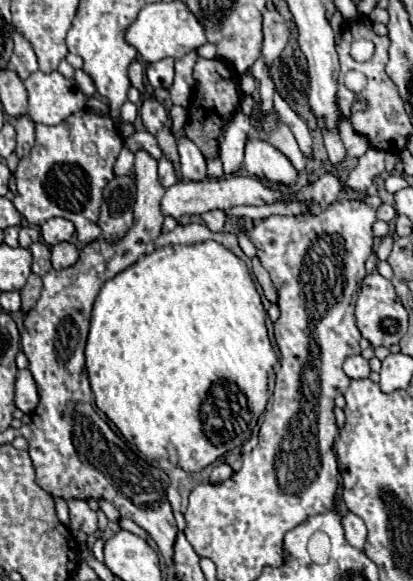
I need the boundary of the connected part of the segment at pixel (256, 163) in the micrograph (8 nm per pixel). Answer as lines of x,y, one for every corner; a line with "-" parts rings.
256,137
246,139
244,167
250,175
260,177
262,181
292,185
298,179
298,173
288,161
288,157
282,151
278,151
274,145

